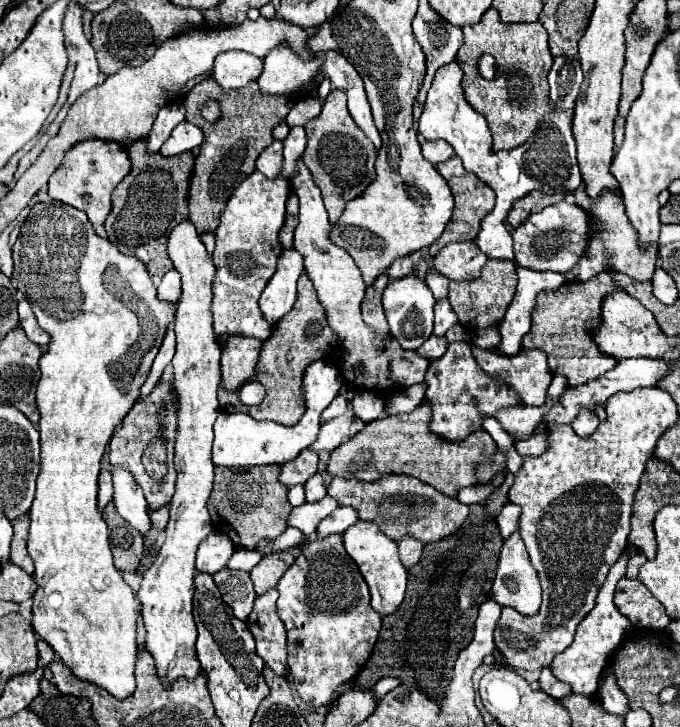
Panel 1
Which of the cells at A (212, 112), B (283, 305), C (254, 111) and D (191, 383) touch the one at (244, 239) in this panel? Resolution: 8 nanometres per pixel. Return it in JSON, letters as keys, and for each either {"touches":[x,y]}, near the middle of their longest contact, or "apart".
{"A":"apart","B":{"touches":[264,288]},"C":{"touches":[230,197]},"D":{"touches":[212,295]}}

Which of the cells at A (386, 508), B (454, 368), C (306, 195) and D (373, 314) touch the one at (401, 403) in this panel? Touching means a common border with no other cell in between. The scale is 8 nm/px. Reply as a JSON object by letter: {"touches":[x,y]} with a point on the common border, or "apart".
{"A":"apart","B":{"touches":[426,388]},"C":{"touches":[409,385]},"D":"apart"}

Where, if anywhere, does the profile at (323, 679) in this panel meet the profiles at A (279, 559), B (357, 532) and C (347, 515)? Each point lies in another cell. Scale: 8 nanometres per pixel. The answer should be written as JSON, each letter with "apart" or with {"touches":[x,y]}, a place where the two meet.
{"A":{"touches":[286,570]},"B":{"touches":[362,577]},"C":{"touches":[329,535]}}

